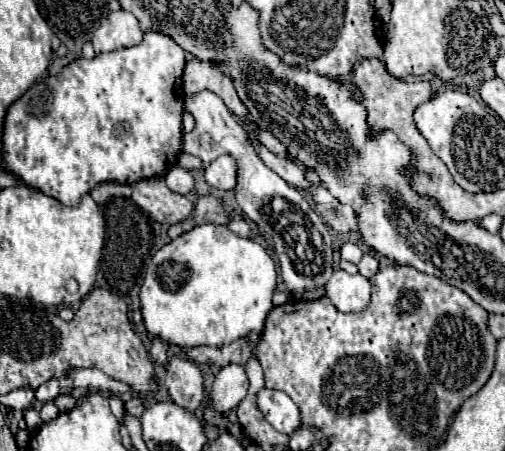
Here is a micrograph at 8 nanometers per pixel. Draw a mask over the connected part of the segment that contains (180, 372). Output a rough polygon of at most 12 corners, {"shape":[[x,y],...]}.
{"shape":[[170,359],[166,387],[172,401],[196,411],[204,401],[202,371]]}

